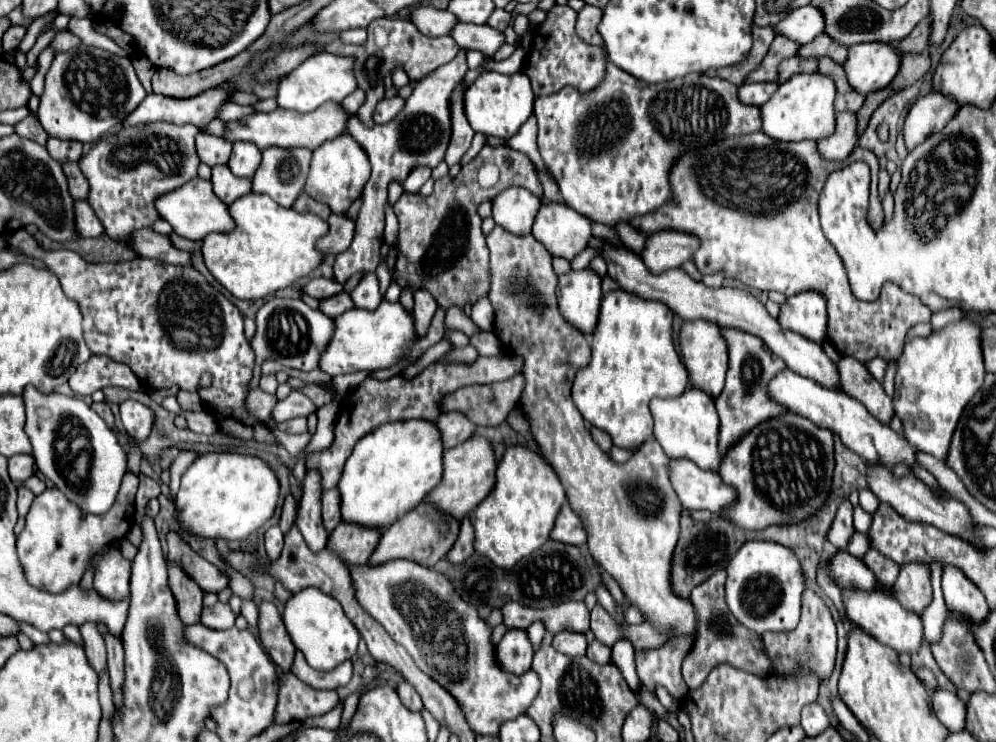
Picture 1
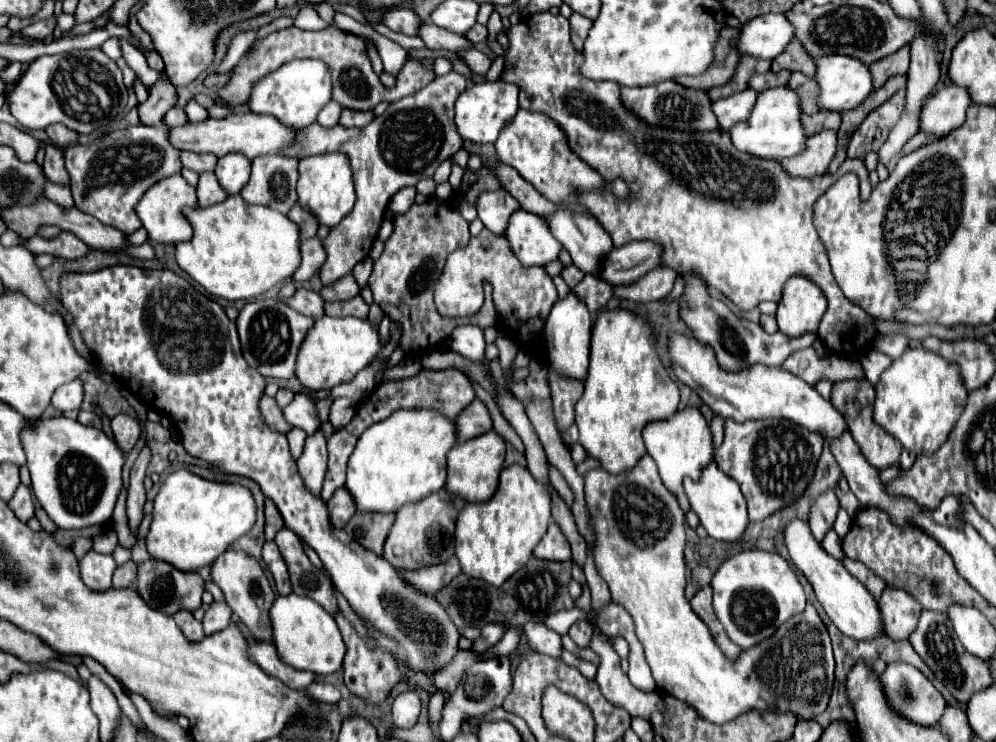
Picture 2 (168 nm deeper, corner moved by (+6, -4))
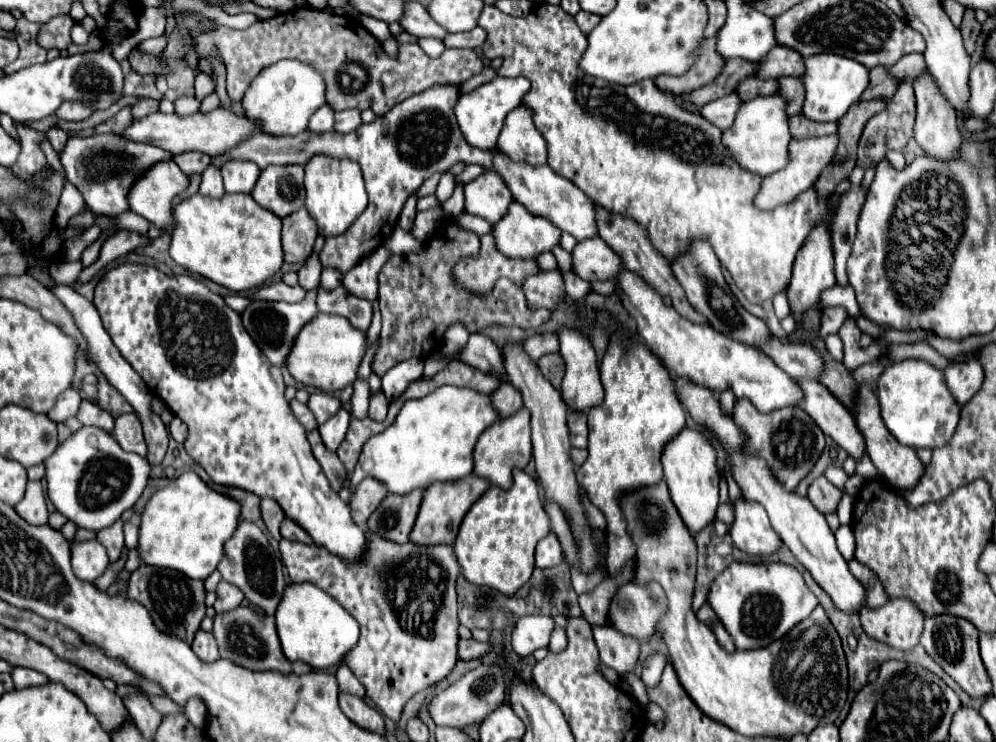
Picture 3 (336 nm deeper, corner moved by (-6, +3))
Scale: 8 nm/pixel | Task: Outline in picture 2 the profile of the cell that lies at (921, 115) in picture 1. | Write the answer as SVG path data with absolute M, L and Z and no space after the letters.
M950 84L942 90L936 90L920 114L922 132L946 136L954 128L960 128L960 124L966 120L966 110L970 104L970 94L962 86Z

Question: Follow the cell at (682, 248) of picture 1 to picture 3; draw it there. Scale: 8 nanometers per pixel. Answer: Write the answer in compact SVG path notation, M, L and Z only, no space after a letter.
M602 237L580 241L572 251L572 263L574 273L586 281L608 281L624 269L620 255Z

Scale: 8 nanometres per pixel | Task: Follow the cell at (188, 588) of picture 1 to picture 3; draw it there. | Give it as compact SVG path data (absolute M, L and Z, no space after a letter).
M204 629L196 631L194 641L192 641L192 651L196 651L196 655L202 661L216 661L220 657L218 655L218 645L216 645L216 639L214 639L212 631L204 631Z

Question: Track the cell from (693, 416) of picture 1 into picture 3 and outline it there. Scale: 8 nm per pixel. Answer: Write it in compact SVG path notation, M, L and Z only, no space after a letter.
M684 427L666 445L668 447L664 447L662 451L662 465L664 465L666 483L672 493L672 501L676 509L680 509L684 523L688 523L692 533L696 533L714 521L714 513L718 507L720 473L716 465L716 449L704 431L694 427Z

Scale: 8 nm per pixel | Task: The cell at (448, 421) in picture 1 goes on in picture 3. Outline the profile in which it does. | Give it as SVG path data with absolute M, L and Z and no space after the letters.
M510 383L508 385L500 385L490 397L492 397L492 407L498 413L496 421L504 421L506 417L510 417L518 409L522 409L520 393L516 393L516 389Z

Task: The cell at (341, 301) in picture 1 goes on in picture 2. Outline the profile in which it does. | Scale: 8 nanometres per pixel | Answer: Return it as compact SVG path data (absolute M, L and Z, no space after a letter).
M300 288L296 290L296 294L288 300L280 300L284 302L286 306L294 308L296 312L304 314L304 316L310 316L310 318L322 318L324 316L324 300L320 298L320 294L316 294L314 290L306 290L306 288Z

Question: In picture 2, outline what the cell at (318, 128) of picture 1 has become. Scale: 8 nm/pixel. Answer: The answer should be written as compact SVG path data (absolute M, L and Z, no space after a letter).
M246 112L246 114L228 114L226 118L220 118L220 120L208 118L202 122L188 122L184 126L170 128L168 140L172 140L172 146L180 150L214 154L216 158L222 158L230 152L238 152L238 154L244 154L248 160L252 160L262 154L278 154L282 148L292 146L294 134L296 132L292 128L286 128L274 116Z

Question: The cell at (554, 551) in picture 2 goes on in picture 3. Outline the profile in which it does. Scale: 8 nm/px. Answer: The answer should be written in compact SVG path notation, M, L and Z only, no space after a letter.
M554 533L546 535L536 547L536 567L556 567L562 563L562 547Z

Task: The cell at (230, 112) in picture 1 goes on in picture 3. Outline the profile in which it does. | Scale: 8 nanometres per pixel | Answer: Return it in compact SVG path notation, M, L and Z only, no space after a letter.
M180 97L174 105L176 105L176 113L178 115L190 115L190 113L200 109L200 103L202 101L196 99L196 97Z

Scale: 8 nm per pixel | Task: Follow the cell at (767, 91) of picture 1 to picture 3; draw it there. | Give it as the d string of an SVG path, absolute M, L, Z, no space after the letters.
M730 93L728 97L720 97L716 101L710 101L700 109L700 115L712 121L720 129L728 129L734 123L734 117L742 105L742 99L736 97L736 93Z

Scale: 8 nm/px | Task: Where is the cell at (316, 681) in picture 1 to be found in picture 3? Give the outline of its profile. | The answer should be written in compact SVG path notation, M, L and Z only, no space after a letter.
M240 605L238 609L224 613L220 617L214 617L214 637L218 641L220 657L228 657L236 661L238 665L244 665L252 671L280 671L280 673L296 673L304 675L312 671L310 665L304 665L300 661L288 661L280 649L280 639L276 633L276 621L274 617L268 617L260 613L258 609Z

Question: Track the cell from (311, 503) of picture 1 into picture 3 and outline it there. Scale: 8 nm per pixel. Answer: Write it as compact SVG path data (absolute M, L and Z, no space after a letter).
M340 409L332 419L328 419L324 425L318 427L318 431L322 435L322 441L324 441L328 451L338 449L338 445L342 443L344 435L346 435L348 423L350 423L350 413L346 409Z

